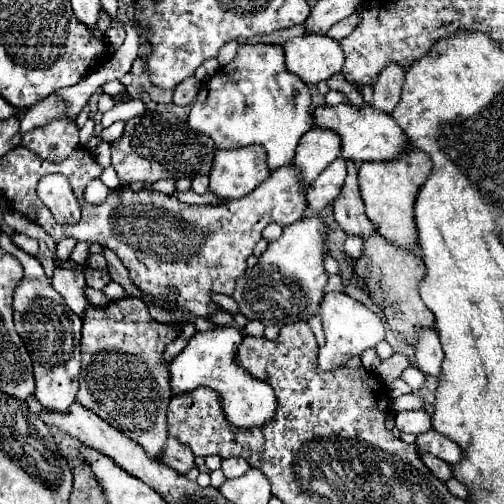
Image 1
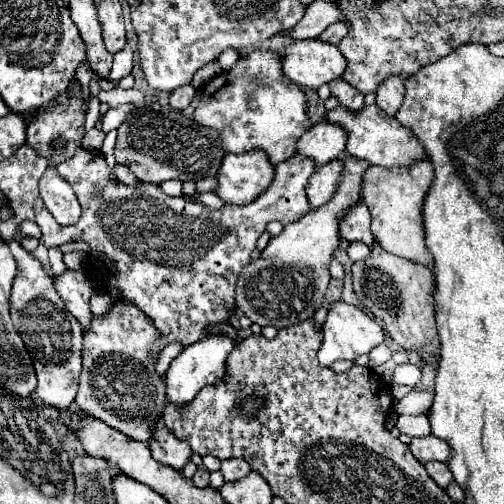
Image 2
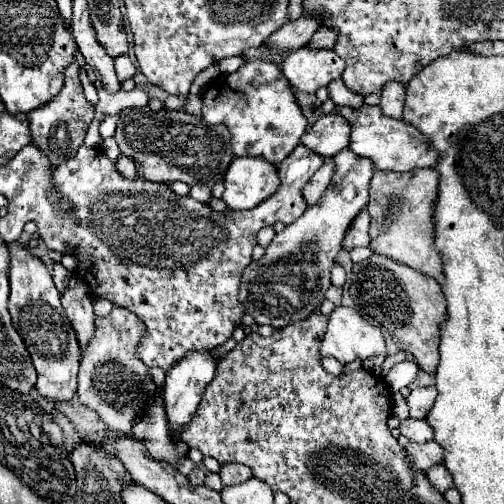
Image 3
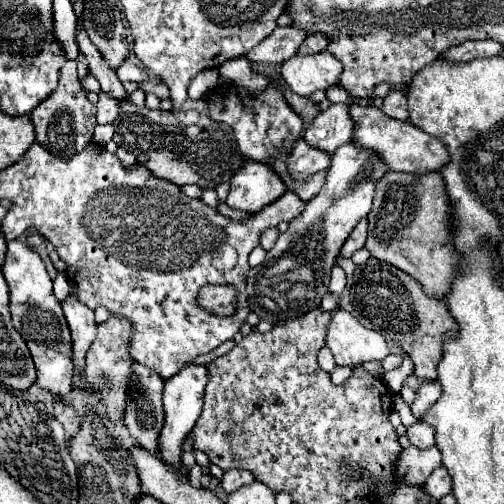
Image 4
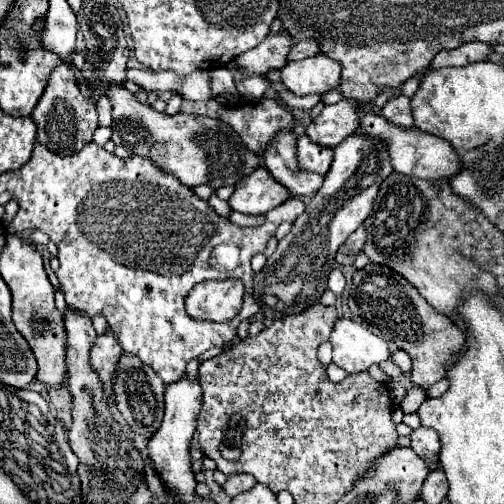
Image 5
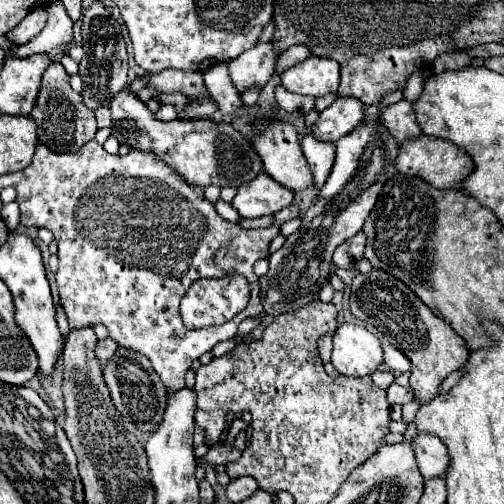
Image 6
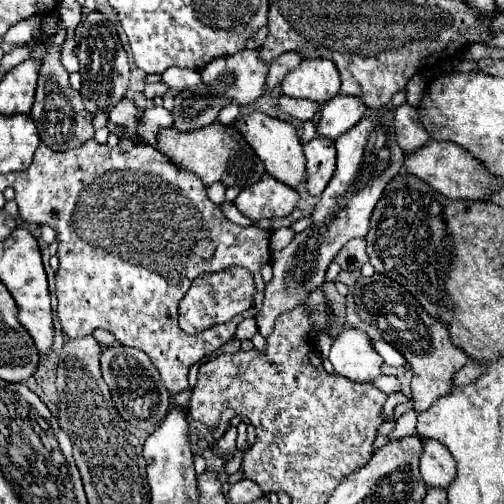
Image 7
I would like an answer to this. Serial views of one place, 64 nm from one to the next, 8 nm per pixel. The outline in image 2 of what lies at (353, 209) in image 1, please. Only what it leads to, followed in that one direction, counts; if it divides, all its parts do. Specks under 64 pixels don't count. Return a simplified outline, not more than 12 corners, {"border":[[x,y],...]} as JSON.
{"border":[[356,204],[344,224],[342,238],[348,242],[374,244],[370,212]]}

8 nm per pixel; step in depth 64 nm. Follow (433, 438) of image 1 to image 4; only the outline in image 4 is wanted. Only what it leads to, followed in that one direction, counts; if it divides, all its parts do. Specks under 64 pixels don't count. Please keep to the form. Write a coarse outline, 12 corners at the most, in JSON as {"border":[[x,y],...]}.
{"border":[[408,446],[394,464],[402,484],[420,486],[440,466],[436,446]]}

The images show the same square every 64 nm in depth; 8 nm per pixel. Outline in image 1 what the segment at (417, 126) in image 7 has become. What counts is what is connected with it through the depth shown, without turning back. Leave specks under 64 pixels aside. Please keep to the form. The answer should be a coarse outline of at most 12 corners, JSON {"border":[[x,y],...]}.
{"border":[[390,64],[374,84],[372,106],[390,114],[400,102],[404,70]]}

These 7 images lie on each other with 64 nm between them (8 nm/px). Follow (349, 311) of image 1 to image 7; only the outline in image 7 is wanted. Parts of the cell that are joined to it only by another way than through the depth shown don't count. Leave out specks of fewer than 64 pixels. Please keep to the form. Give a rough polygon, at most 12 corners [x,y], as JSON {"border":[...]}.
{"border":[[344,328],[332,344],[334,372],[352,382],[382,376],[370,338]]}

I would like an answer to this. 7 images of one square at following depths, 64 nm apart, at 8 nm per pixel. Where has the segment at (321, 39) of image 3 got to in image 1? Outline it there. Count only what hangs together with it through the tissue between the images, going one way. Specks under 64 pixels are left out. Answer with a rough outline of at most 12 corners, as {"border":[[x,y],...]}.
{"border":[[356,14],[336,22],[326,32],[334,40],[342,40],[356,28]]}

